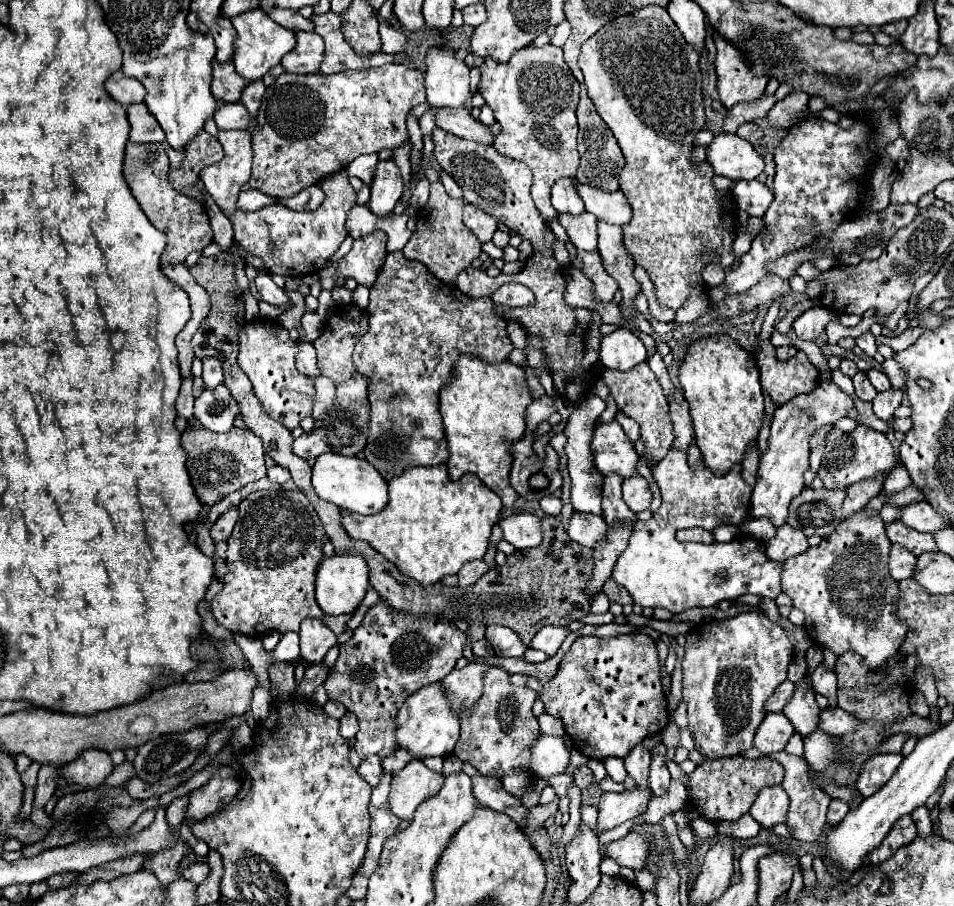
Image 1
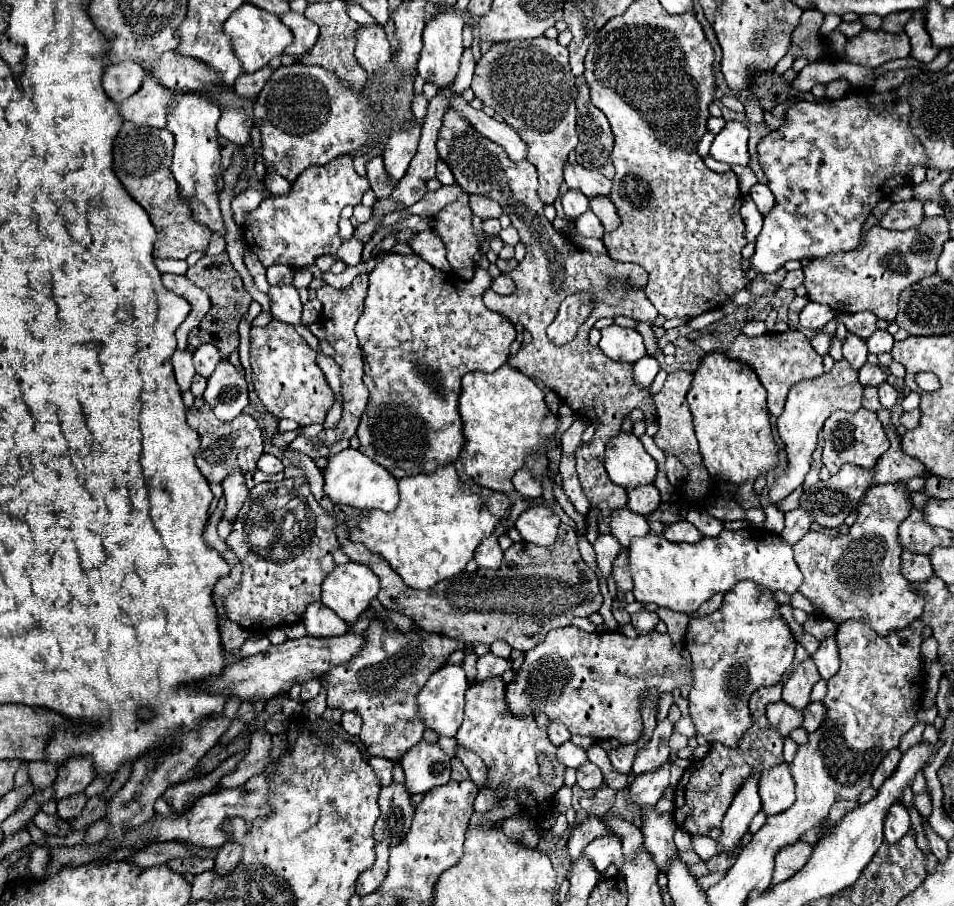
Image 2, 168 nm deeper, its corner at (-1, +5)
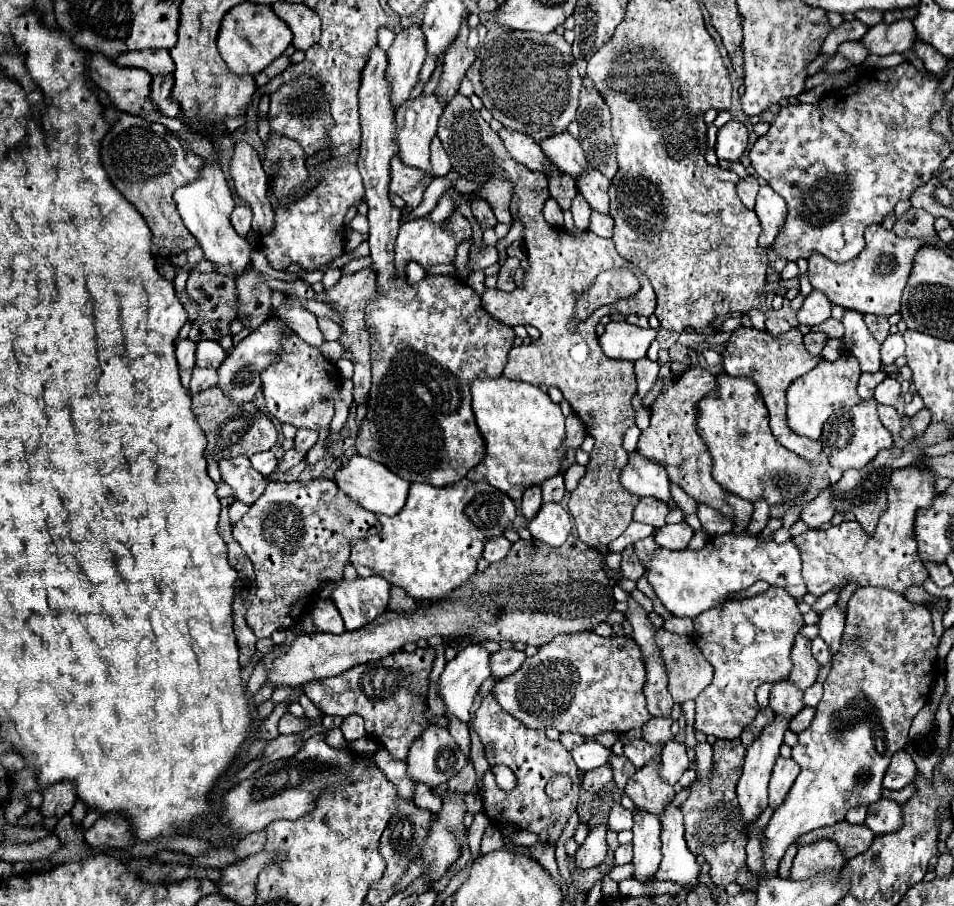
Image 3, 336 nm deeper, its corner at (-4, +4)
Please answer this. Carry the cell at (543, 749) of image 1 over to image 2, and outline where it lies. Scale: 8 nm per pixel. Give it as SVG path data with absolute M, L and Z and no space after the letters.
M564 742L556 748L556 758L558 762L562 762L568 768L580 768L588 758L586 758L586 750L574 746L572 742Z

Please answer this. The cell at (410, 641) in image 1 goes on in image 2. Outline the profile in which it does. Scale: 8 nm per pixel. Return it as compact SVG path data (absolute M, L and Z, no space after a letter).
M372 618L368 630L368 642L364 642L364 650L356 654L356 658L344 662L344 666L334 666L332 672L326 674L328 680L328 706L340 708L340 710L354 710L362 716L364 728L360 730L360 740L366 746L368 756L380 756L380 758L402 758L414 744L422 740L424 724L420 718L416 718L416 694L422 690L422 686L428 682L432 672L440 670L448 662L448 656L456 650L464 650L464 642L440 634L428 634L426 630L418 630L412 626L408 634L396 630L390 632L386 624L380 618Z

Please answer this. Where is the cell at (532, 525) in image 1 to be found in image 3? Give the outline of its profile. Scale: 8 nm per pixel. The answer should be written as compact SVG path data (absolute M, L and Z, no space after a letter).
M543 503L535 519L529 521L529 531L535 539L559 547L571 533L571 517L559 503Z

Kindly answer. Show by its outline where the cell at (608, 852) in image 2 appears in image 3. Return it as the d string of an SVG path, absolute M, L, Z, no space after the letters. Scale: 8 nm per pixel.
M599 825L593 827L585 839L585 843L575 853L575 865L579 869L591 869L605 861L607 857L607 841L605 841L607 827Z

